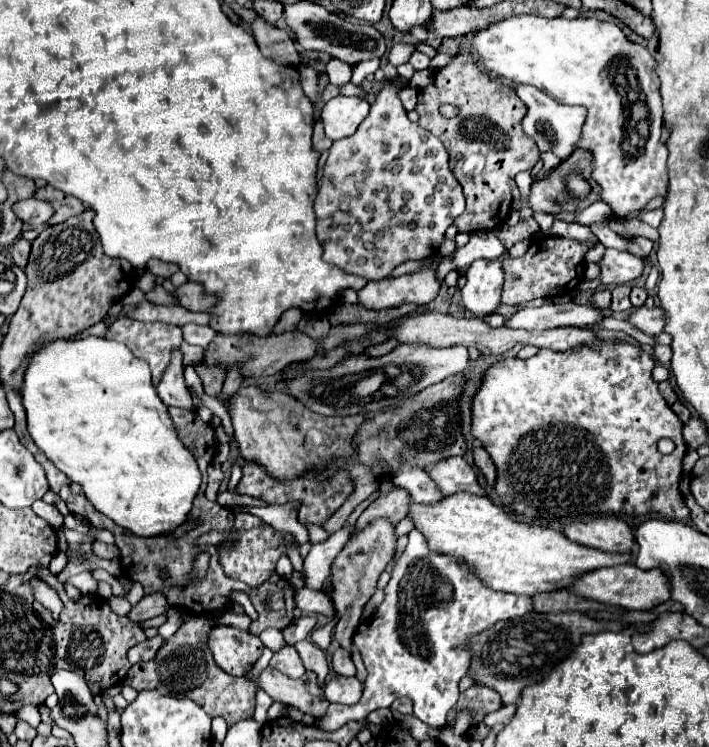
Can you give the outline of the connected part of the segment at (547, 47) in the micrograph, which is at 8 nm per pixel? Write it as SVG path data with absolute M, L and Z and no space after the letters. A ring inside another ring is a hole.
M515 15L479 31L471 39L471 45L491 75L499 75L505 81L529 83L539 91L545 91L549 97L557 99L561 105L583 105L587 109L587 119L583 123L583 131L575 149L591 151L591 179L601 187L599 199L611 207L615 217L623 219L631 211L643 209L653 197L667 195L669 153L667 145L661 141L663 107L659 95L659 79L655 73L655 59L645 47L627 41L617 25L599 21L595 17L569 21L563 17L547 19L537 15ZM641 109L647 111L645 119L641 119Z

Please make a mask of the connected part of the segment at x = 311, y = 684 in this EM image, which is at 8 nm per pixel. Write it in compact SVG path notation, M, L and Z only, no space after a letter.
M267 667L259 677L259 685L273 697L273 701L297 707L301 713L315 719L321 719L329 707L329 701L325 699L317 682L317 676L310 671L306 671L297 683L297 679L289 679L287 675L281 675L281 671Z

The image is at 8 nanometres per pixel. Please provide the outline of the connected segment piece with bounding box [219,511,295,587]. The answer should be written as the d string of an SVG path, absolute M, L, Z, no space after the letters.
M237 511L235 535L229 539L229 543L223 543L223 545L227 545L227 547L221 547L219 563L225 571L225 575L231 579L241 579L249 587L259 587L273 575L279 557L287 555L287 547L295 545L295 539L291 533L275 531L271 525L267 525L265 521L261 521L259 517L255 517L251 513Z

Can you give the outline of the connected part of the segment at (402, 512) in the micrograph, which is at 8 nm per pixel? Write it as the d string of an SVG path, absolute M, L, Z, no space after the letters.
M393 487L389 493L379 495L379 499L363 511L363 515L357 519L357 531L375 521L377 517L389 517L391 523L397 525L409 513L409 503L409 491L405 491L403 487Z

